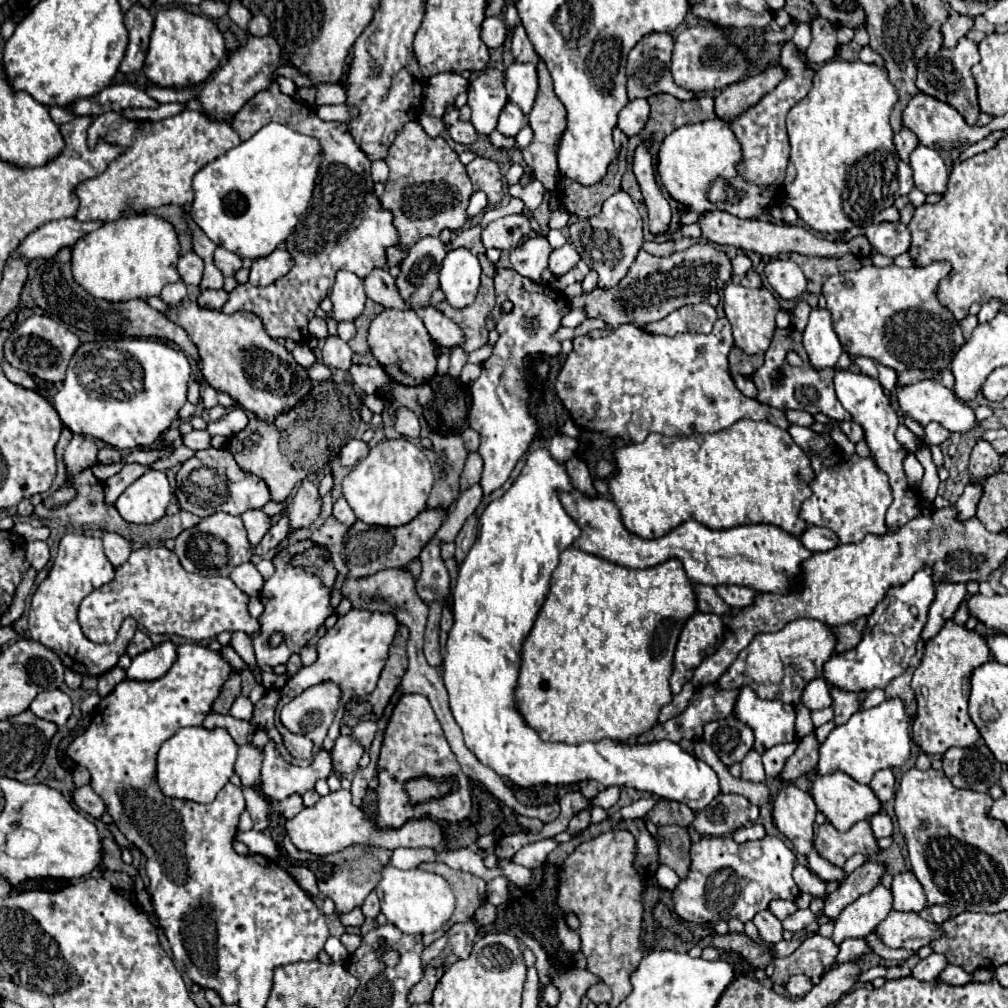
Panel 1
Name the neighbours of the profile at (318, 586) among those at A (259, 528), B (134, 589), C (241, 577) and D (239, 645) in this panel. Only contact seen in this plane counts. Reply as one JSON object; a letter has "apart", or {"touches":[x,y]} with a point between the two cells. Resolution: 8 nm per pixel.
{"A":"apart","B":{"touches":[259,630]},"C":{"touches":[261,588]},"D":{"touches":[254,653]}}

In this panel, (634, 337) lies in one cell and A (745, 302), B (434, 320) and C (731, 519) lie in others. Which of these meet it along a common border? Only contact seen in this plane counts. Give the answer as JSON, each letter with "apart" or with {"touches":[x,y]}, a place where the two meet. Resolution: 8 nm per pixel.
{"A":{"touches":[731,330]},"B":"apart","C":{"touches":[711,432]}}

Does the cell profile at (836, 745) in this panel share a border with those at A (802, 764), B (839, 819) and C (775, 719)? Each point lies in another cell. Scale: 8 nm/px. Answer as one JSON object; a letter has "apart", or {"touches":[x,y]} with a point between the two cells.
{"A":{"touches":[819,756]},"B":{"touches":[844,772]},"C":"apart"}

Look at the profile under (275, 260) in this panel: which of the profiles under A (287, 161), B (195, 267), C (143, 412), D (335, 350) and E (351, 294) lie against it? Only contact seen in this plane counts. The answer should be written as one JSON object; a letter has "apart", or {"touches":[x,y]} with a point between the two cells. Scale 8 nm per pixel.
{"A":{"touches":[270,253]},"B":"apart","C":"apart","D":"apart","E":"apart"}

